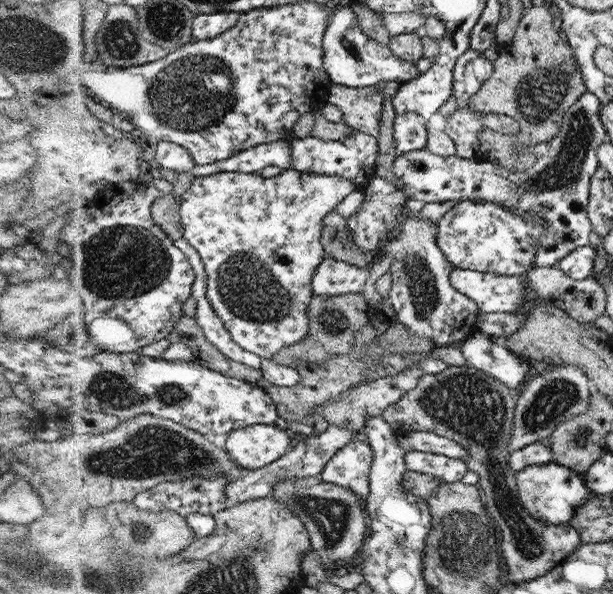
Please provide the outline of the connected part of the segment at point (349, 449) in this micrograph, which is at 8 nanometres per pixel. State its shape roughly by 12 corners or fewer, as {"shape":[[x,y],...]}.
{"shape":[[356,438],[324,466],[323,482],[352,490],[367,500],[375,453],[366,439]]}

